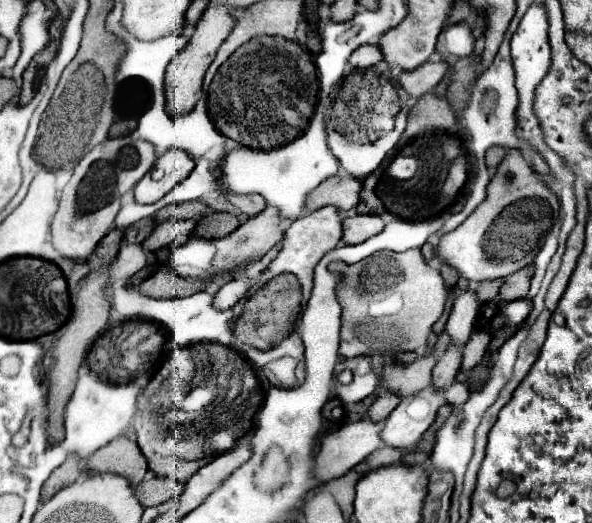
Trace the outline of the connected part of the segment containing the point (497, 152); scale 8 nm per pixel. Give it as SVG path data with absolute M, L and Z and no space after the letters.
M494 146L494 148L490 148L488 152L486 152L486 162L488 162L488 166L498 166L500 162L502 162L502 158L506 156L506 148L502 148L502 146Z

